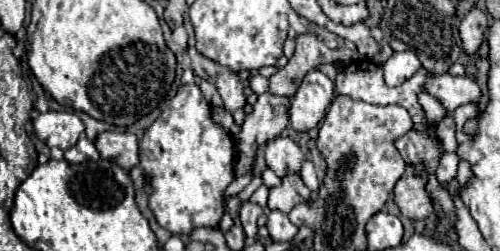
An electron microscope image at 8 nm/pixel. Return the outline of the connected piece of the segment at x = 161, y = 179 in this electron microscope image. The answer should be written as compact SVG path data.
M184 85L162 115L146 129L140 143L140 167L152 179L150 209L172 235L190 235L198 227L218 227L224 191L234 179L234 141L214 123L200 87Z

